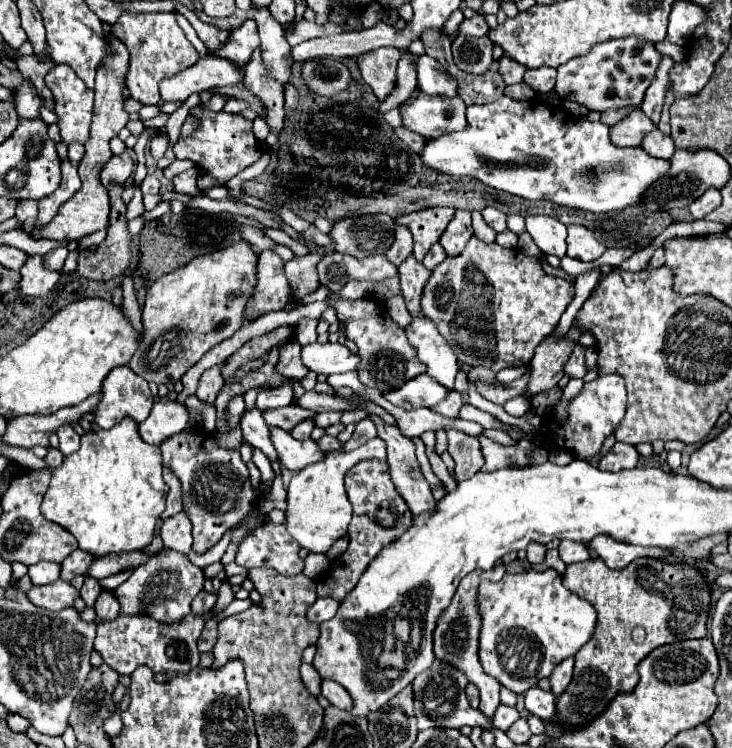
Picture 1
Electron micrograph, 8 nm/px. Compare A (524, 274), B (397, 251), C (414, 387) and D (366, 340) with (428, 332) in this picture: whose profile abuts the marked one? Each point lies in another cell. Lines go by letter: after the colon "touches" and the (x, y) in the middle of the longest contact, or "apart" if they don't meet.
A: touches (443, 337)
B: apart
C: touches (436, 381)
D: touches (416, 351)

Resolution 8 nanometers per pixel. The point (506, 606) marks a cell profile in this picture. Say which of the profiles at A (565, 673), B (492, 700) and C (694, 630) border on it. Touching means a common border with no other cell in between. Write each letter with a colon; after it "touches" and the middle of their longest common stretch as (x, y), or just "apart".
A: touches (560, 663)
B: touches (480, 628)
C: touches (589, 603)

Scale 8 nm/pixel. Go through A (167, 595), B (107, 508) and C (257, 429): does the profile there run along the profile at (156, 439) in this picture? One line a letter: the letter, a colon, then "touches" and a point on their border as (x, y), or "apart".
A: apart
B: touches (145, 440)
C: apart

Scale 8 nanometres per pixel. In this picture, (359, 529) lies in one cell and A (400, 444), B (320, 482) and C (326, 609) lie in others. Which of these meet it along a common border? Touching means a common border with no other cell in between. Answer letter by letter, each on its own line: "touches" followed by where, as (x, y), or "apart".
A: touches (397, 490)
B: touches (345, 490)
C: touches (331, 597)

